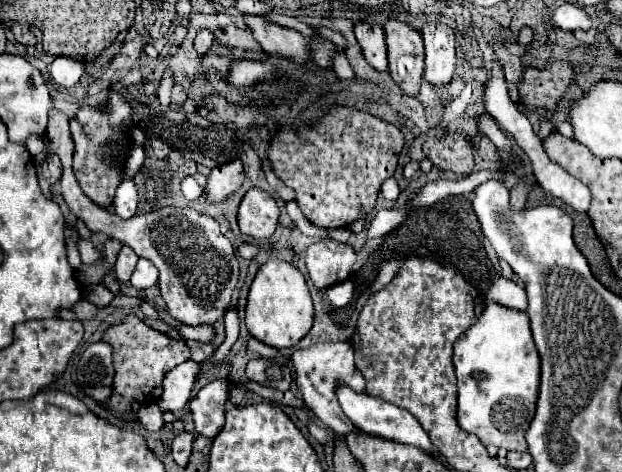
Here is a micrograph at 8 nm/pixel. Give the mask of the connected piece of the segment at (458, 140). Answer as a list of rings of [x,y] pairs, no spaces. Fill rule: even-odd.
[[[449,134],[443,138],[427,138],[423,144],[423,152],[433,162],[433,166],[441,170],[467,174],[473,168],[471,148],[467,140],[459,134]]]

